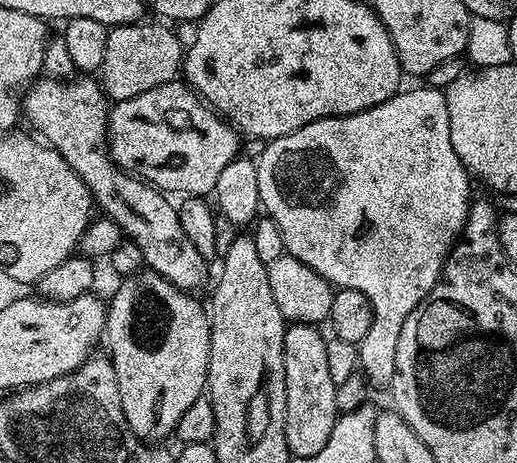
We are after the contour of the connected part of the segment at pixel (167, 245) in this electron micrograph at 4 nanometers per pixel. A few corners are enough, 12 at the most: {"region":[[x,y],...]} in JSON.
{"region":[[40,77],[31,130],[180,291],[210,283],[177,204],[109,155],[92,77]]}

